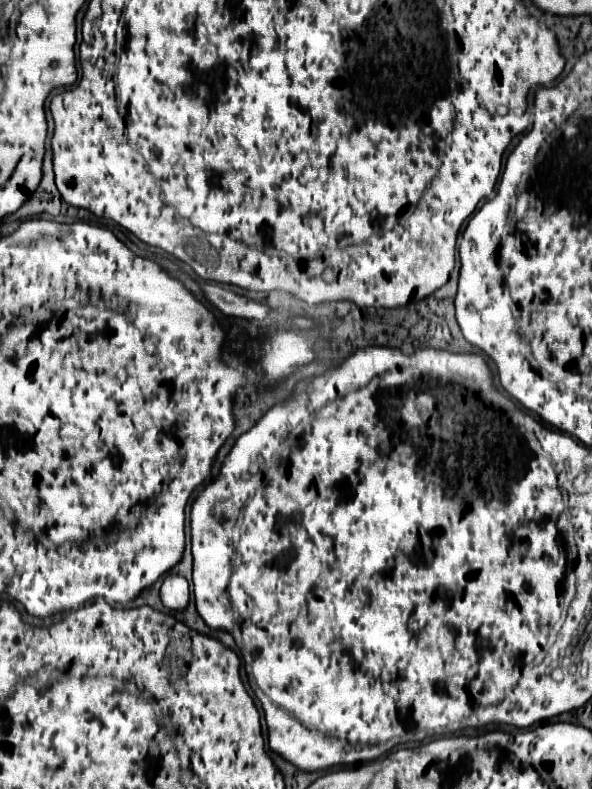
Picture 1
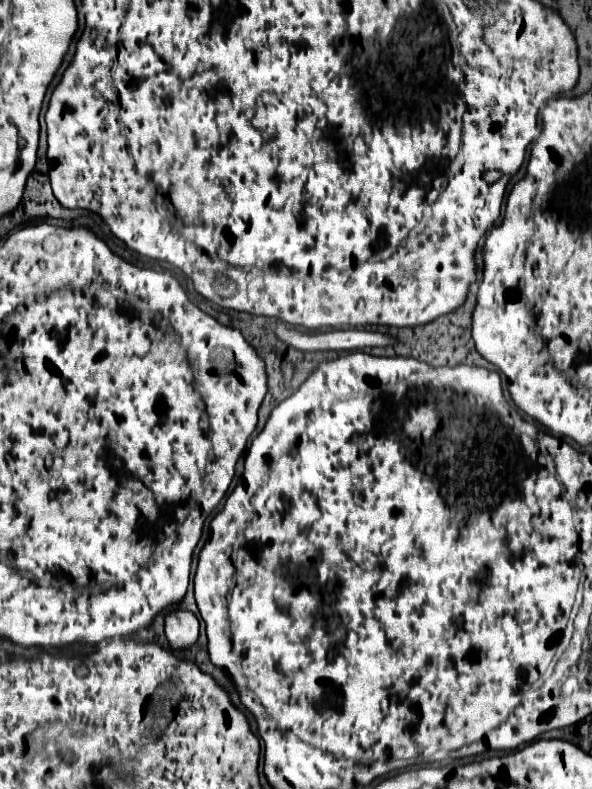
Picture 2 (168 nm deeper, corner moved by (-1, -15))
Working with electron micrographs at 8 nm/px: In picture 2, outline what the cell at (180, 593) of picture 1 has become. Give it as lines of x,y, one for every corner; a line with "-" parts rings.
175,610
165,618
165,634
173,650
187,650
199,638
199,620
189,610

